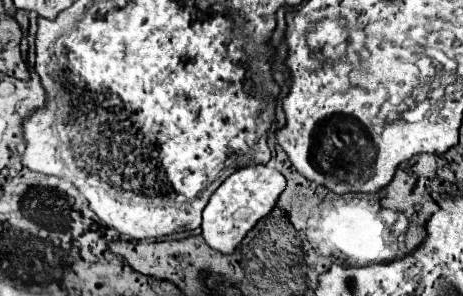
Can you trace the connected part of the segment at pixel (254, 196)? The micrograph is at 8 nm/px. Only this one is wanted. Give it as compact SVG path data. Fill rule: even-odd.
M271 164L267 166L247 166L237 170L235 174L231 174L211 196L209 204L203 210L203 224L201 224L201 234L205 236L207 244L211 244L211 248L229 254L233 252L233 248L237 248L241 236L245 236L245 232L249 232L249 228L253 228L253 224L257 224L257 220L261 220L263 216L267 216L277 198L279 192L285 188L285 178L281 172L277 172Z

